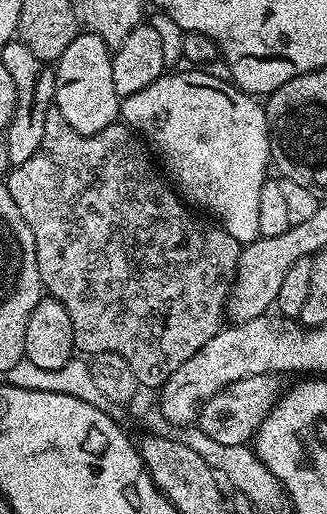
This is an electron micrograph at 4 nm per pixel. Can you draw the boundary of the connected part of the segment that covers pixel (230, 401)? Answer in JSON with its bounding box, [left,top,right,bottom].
[197,374,285,445]

